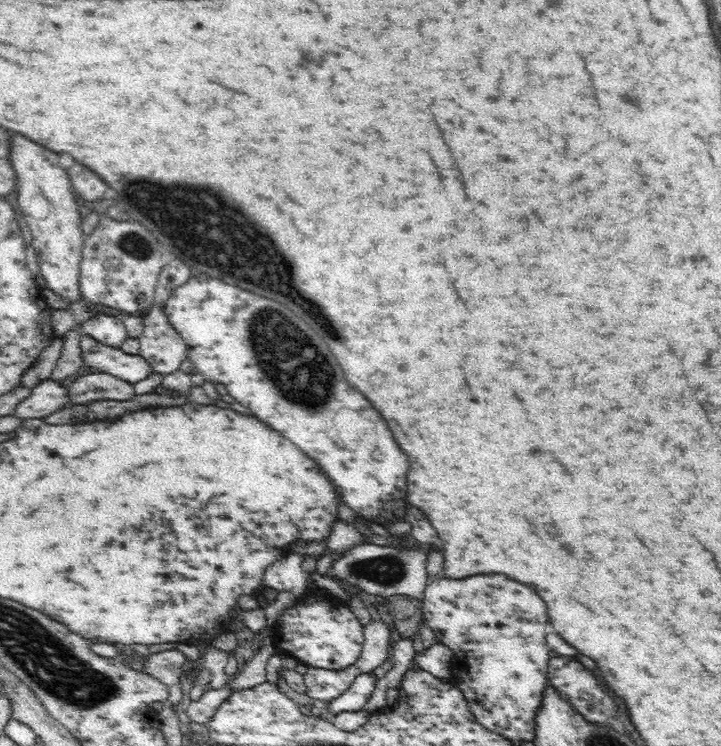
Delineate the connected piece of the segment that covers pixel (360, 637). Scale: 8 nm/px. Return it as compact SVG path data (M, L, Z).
M306 596L294 608L288 608L276 624L276 646L290 652L292 657L302 660L309 667L337 673L352 666L362 654L365 635L362 625L350 608L342 606L336 599L334 597L326 602L318 602L316 598Z

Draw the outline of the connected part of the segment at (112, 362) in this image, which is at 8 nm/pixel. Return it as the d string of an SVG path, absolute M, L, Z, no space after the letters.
M80 334L81 357L85 366L107 373L132 385L153 373L152 366L141 355L106 346Z

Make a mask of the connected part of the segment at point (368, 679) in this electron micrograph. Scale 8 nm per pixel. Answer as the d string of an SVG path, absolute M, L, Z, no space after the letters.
M372 672L356 676L354 682L350 684L350 688L346 692L342 692L338 698L334 698L332 702L328 702L328 710L333 715L340 714L340 712L362 710L374 690L374 684L375 678Z

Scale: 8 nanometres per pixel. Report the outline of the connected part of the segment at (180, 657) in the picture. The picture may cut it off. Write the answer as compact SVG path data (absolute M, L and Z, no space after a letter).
M177 649L161 651L159 653L150 653L148 658L143 661L143 670L150 676L162 681L166 685L168 696L167 703L180 706L182 704L183 694L181 692L179 676L181 667L190 665L192 661L184 657L184 653Z

